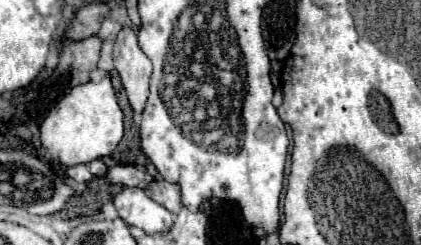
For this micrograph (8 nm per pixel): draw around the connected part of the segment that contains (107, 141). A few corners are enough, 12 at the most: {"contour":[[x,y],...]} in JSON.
{"contour":[[109,76],[63,96],[41,146],[63,166],[109,156],[123,114]]}

